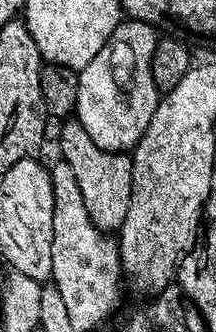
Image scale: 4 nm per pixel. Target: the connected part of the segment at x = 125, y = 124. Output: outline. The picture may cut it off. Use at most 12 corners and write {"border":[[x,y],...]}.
{"border":[[124,19],[78,69],[74,115],[101,150],[134,149],[161,93],[155,25]]}

